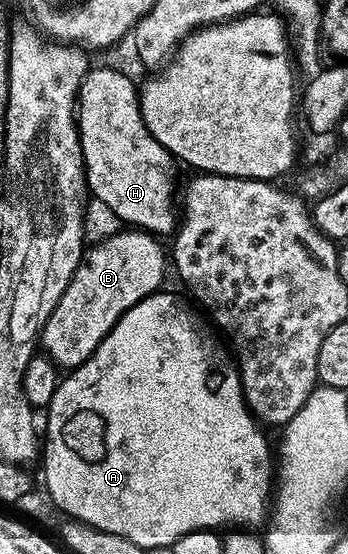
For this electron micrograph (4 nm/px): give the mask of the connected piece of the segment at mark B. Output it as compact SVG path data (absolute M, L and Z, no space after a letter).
M122 230L107 240L102 240L94 249L87 251L82 257L82 263L74 272L74 278L70 281L68 290L56 302L56 310L48 318L48 322L42 327L40 348L43 353L49 355L55 365L62 370L78 368L100 346L100 342L116 326L118 319L127 312L136 302L148 298L153 292L163 287L162 279L168 272L168 252L161 248L159 237L141 230Z

